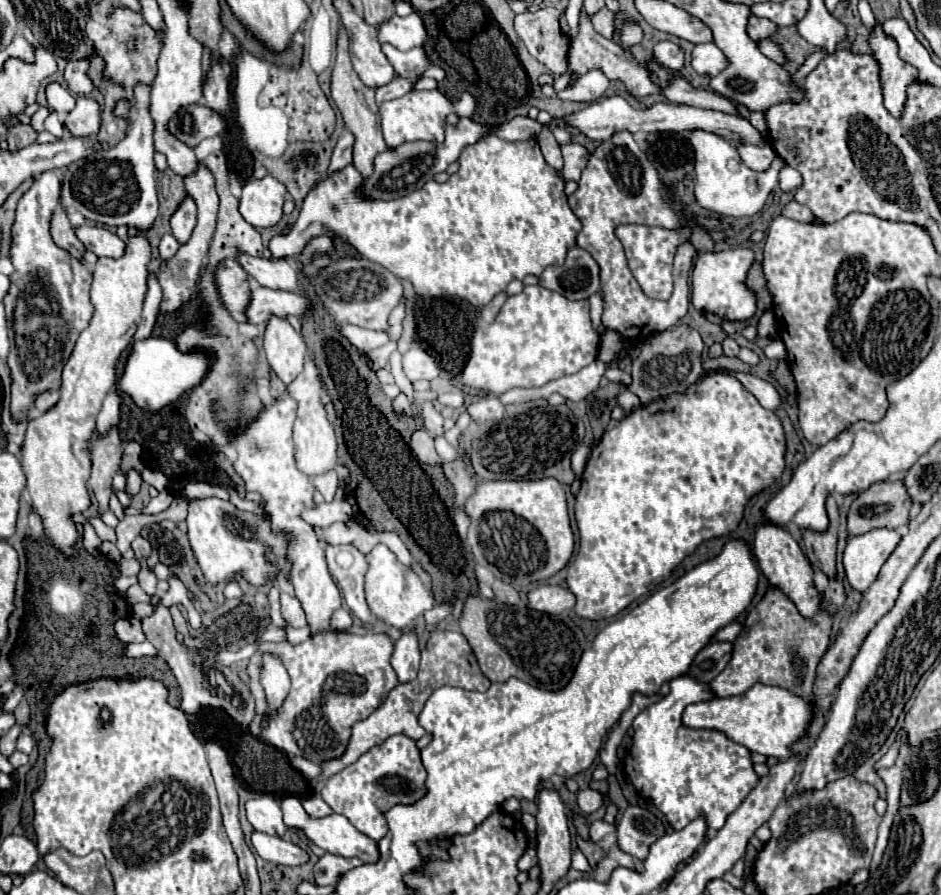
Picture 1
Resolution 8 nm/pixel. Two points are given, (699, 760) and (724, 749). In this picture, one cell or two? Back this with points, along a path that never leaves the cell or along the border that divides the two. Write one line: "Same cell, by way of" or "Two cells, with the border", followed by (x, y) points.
Same cell, by way of (715, 763)

